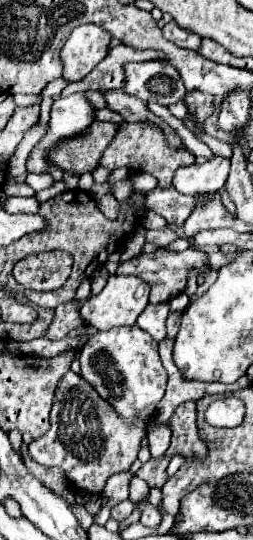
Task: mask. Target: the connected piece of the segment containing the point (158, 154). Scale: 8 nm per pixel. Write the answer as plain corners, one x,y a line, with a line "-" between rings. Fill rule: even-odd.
122,122
116,130
116,136
112,140
112,144
104,150
102,158
100,158
100,166
114,170
114,168
130,168
132,172
150,172
158,178
158,186
162,188
170,188
170,176
174,176
174,172
180,166
188,166
194,164
196,156
186,150
186,148
172,148
164,136
164,132
158,126
152,126
148,122
136,122
136,124
128,124

